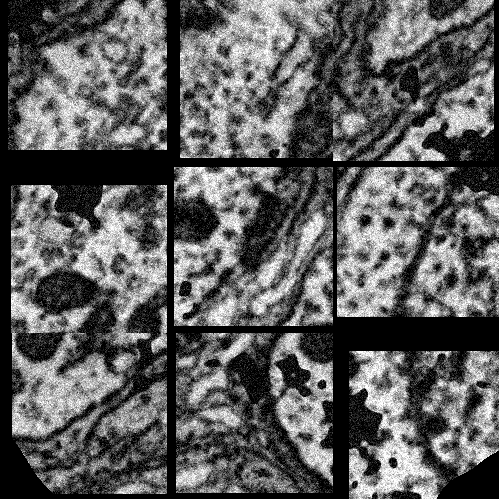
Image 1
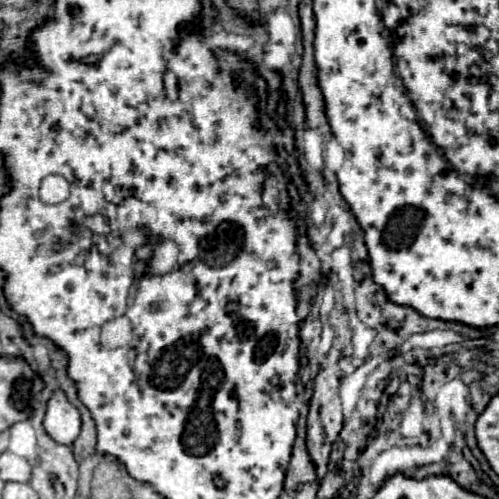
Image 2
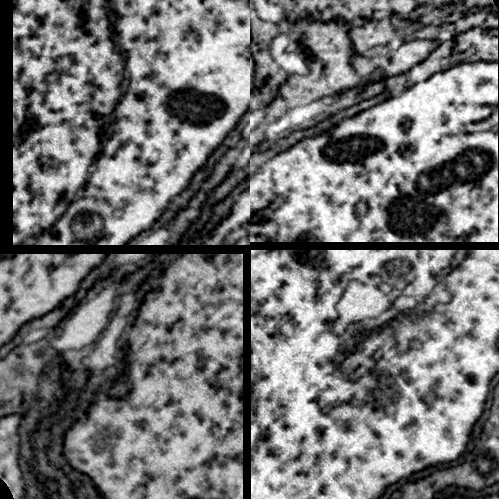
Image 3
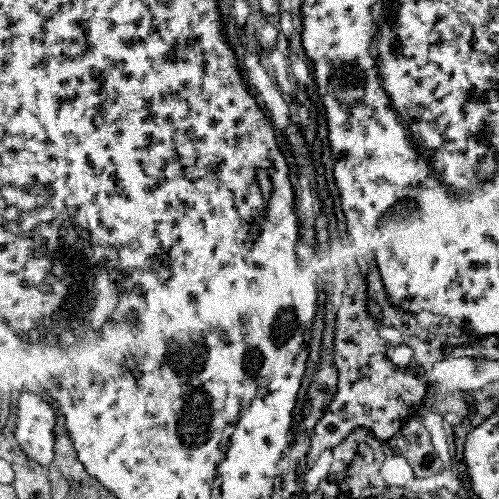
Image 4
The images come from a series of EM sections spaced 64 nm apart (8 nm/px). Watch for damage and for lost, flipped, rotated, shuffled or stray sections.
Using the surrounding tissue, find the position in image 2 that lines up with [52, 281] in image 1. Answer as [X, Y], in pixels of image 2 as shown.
[152, 371]

